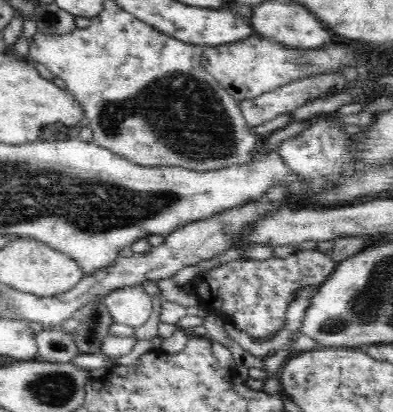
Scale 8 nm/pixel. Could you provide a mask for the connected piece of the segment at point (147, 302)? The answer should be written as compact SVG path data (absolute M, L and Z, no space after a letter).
M132 285L108 293L104 303L112 322L136 329L144 326L154 312L152 297L143 287Z

